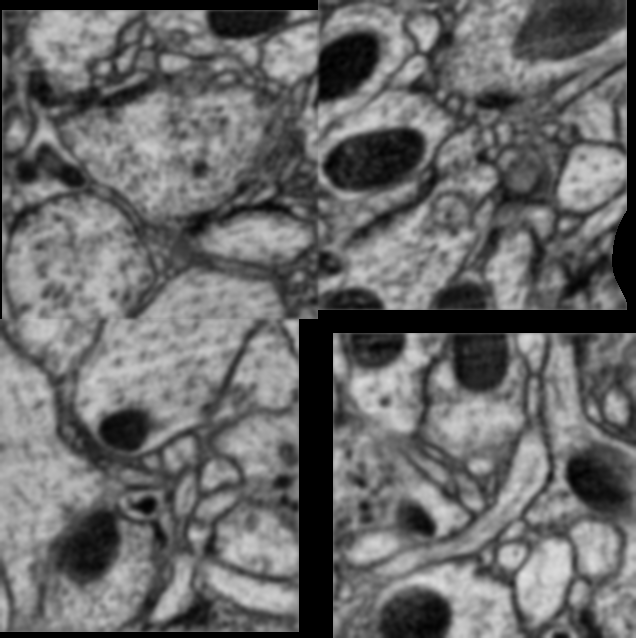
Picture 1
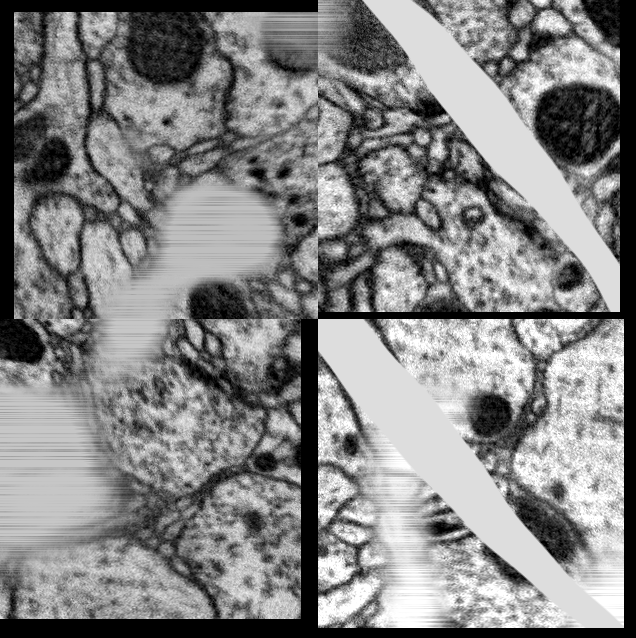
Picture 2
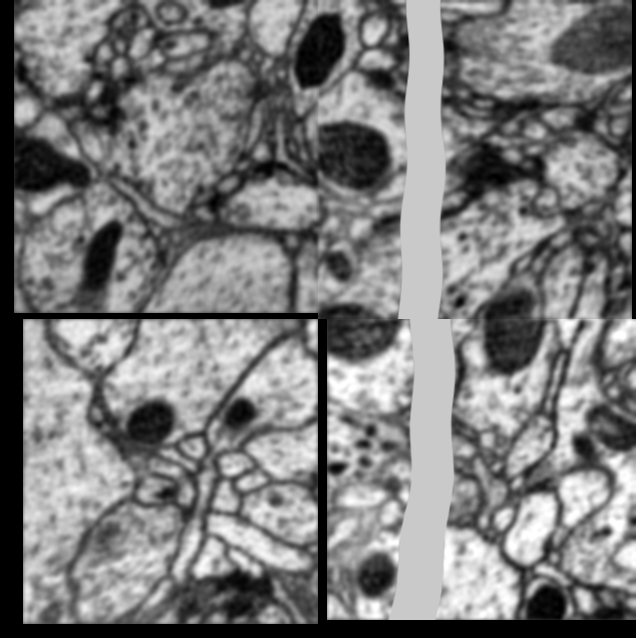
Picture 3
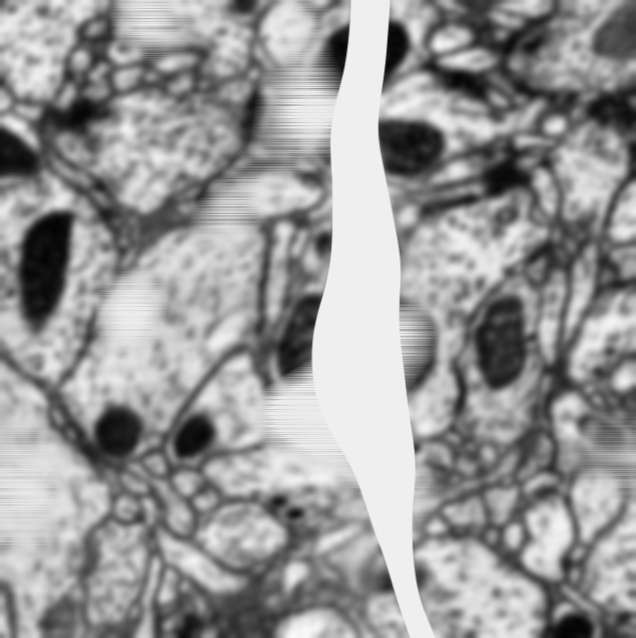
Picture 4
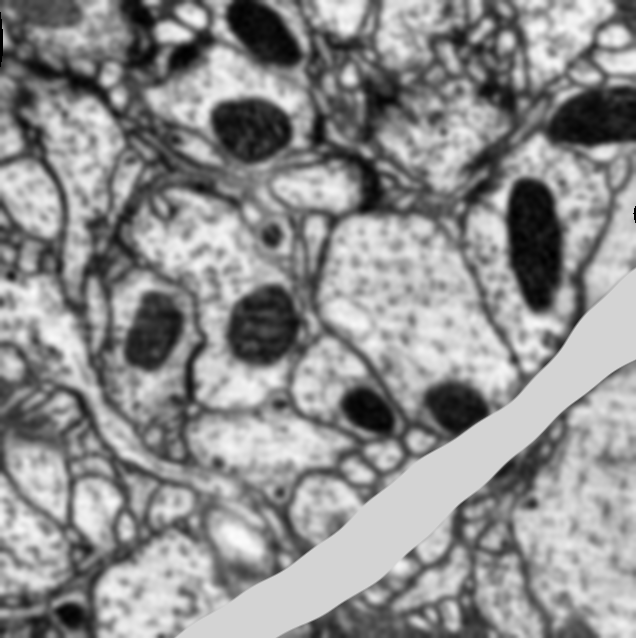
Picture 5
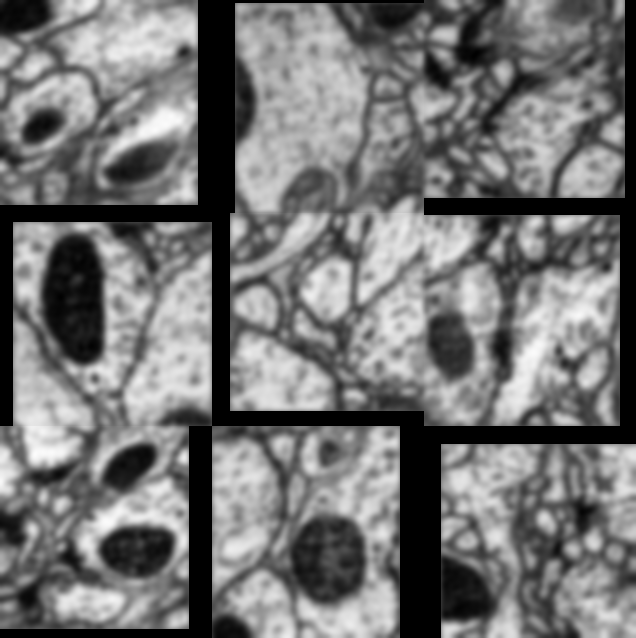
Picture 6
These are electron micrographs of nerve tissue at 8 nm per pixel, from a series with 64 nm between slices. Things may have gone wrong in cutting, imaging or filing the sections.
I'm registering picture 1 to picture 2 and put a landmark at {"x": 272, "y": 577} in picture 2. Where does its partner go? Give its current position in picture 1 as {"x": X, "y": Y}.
{"x": 71, "y": 308}

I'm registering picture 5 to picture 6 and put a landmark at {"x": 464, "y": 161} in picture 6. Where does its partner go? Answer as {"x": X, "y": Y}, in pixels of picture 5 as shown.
{"x": 151, "y": 175}

